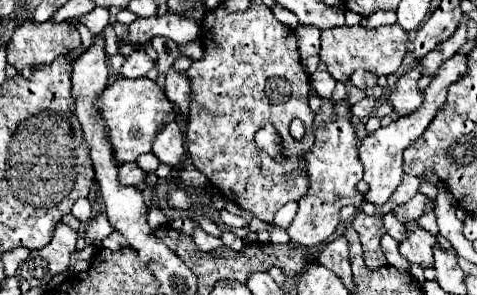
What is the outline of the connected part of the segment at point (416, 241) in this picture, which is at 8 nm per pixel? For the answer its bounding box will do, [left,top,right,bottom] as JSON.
[399,222,435,268]

